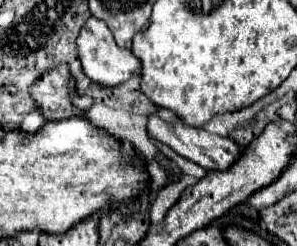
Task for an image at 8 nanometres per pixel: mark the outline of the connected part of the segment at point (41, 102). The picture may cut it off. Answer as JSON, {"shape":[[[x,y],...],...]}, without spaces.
{"shape":[[[58,64],[50,72],[44,72],[44,76],[40,76],[30,86],[30,96],[46,122],[56,122],[56,120],[72,118],[72,116],[84,116],[84,112],[76,108],[70,100],[68,82],[70,82],[68,64]]]}

